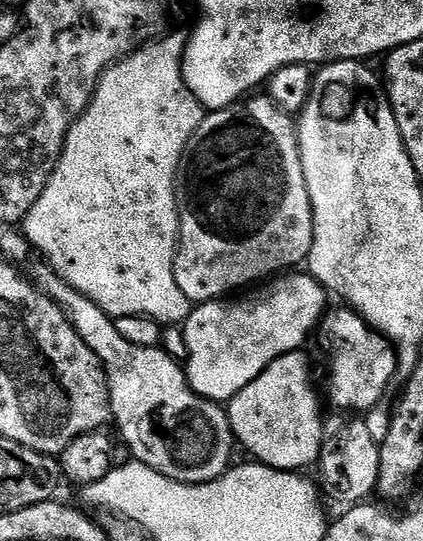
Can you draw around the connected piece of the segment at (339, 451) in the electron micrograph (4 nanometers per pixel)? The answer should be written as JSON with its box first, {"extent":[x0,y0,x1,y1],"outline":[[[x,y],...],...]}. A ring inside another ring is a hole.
{"extent":[317,413,381,506],"outline":[[[334,413],[325,422],[324,446],[317,463],[322,478],[322,491],[329,497],[342,504],[352,506],[368,499],[370,493],[376,491],[379,462],[381,461],[380,445],[377,445],[369,433],[364,419],[353,418],[349,423],[342,413]]]}

